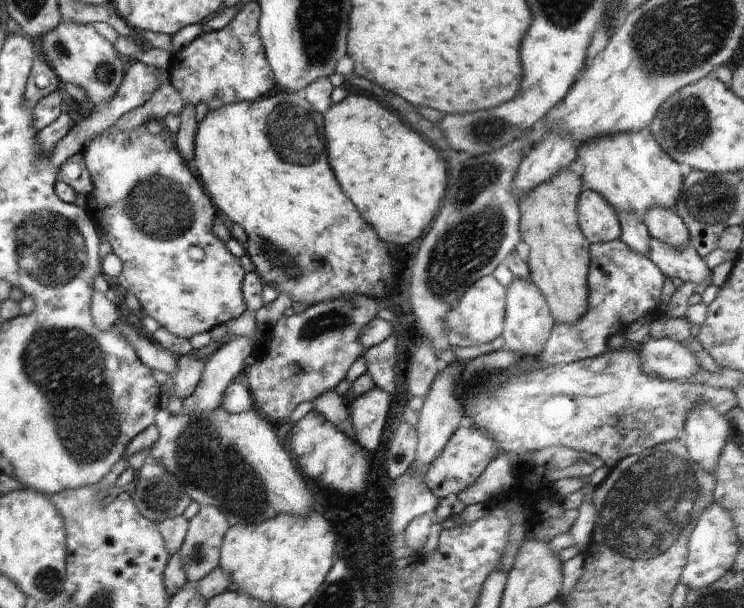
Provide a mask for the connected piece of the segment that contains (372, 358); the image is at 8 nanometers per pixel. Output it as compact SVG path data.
M394 335L389 336L384 342L365 349L363 354L367 364L367 372L372 376L374 384L389 395L395 391L396 341Z

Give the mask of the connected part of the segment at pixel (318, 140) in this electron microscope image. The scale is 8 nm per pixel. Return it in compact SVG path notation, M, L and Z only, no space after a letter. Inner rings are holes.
M275 91L252 102L238 102L217 107L210 110L202 121L197 122L196 138L194 138L194 159L198 168L198 178L214 206L217 206L232 222L240 224L247 234L245 252L252 260L255 271L265 284L270 284L278 290L278 294L288 294L292 302L300 302L304 306L310 306L326 300L336 300L340 296L348 294L362 294L368 298L377 299L388 292L388 286L392 284L392 258L389 251L380 248L381 238L374 232L370 224L364 222L363 216L352 201L342 192L329 163L328 152L325 144L323 114L314 110L305 100L301 92L288 93Z

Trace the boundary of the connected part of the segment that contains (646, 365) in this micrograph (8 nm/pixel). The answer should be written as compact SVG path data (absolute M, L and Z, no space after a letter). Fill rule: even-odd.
M649 338L639 348L642 370L650 378L686 381L700 370L696 354L671 338Z

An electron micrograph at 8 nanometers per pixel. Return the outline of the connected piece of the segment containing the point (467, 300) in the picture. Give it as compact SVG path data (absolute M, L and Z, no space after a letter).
M493 275L476 280L452 306L446 316L448 334L446 338L452 346L480 346L492 342L502 334L506 312L506 289Z

